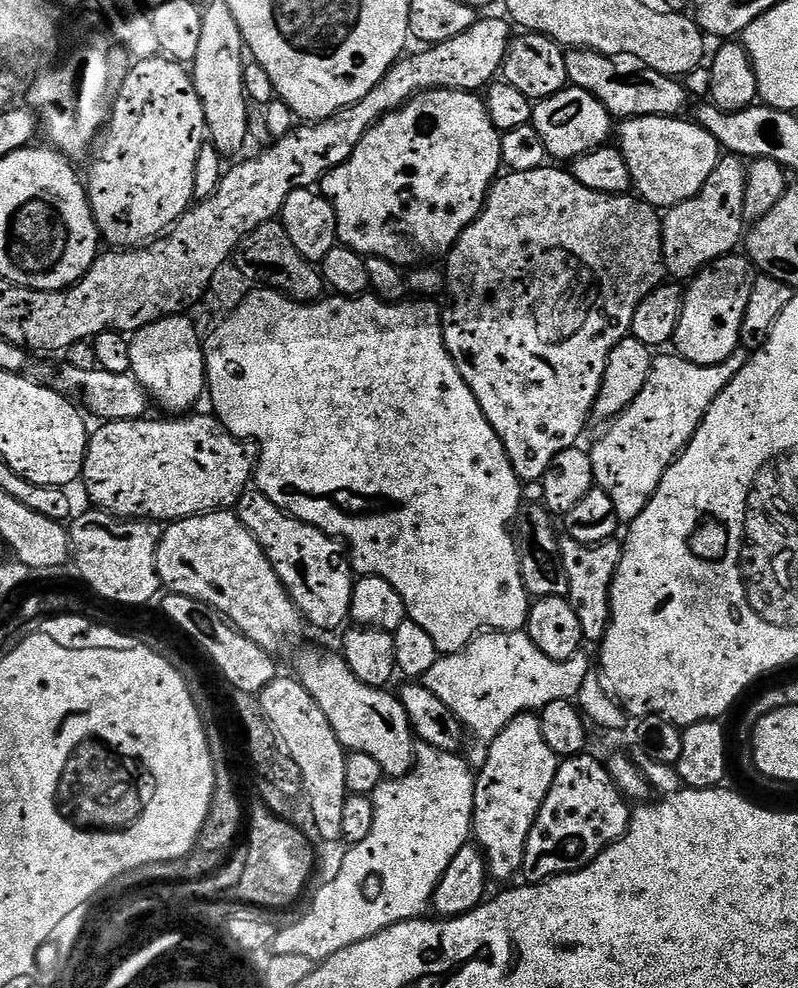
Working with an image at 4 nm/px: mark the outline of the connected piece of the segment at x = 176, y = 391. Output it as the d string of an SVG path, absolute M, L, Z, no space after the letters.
M187 315L164 316L150 326L140 328L130 336L130 366L131 373L137 382L147 391L149 397L160 408L165 408L168 414L188 414L206 392L206 377L204 374L204 346L195 319L187 320Z

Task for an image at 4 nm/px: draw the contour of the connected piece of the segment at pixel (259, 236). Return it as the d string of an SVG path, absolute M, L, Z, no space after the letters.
M279 219L266 222L262 226L258 226L258 230L251 232L243 242L243 252L243 271L253 281L256 279L257 285L275 288L289 300L297 300L299 304L317 303L325 295L326 285L323 271L313 261L302 258L302 254L298 254L294 242L290 242L290 234L286 234Z

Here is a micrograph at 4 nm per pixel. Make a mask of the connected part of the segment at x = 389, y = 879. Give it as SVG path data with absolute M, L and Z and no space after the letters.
M424 743L416 745L416 760L412 763L412 769L405 776L395 778L386 778L372 791L372 805L374 806L374 826L370 829L370 834L362 842L351 845L347 849L348 853L344 856L344 861L340 864L340 869L333 874L332 880L328 880L316 892L316 897L312 900L312 905L304 912L301 920L293 922L289 928L280 928L276 937L273 938L270 945L270 952L273 956L278 955L298 955L312 961L319 962L321 960L329 960L334 954L338 954L338 950L346 950L355 944L362 944L368 941L371 936L378 934L382 930L386 930L395 924L401 924L407 920L421 919L429 911L432 895L438 886L438 882L442 882L442 874L446 874L446 866L450 866L450 862L454 862L454 854L458 854L458 850L462 850L464 845L469 843L472 836L472 815L474 814L474 790L476 789L476 776L474 768L471 768L463 755L443 752Z

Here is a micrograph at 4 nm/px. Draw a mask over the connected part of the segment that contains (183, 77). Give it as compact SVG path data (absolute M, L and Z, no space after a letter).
M161 54L149 60L136 60L128 77L120 86L120 93L114 96L114 105L111 107L108 123L102 132L102 139L98 144L100 157L92 164L88 176L86 172L86 187L88 189L88 201L92 207L92 213L96 219L96 228L99 230L103 243L116 250L135 250L141 246L147 246L153 240L165 235L172 225L192 207L194 203L194 178L198 166L198 156L208 136L208 123L202 110L202 98L198 98L198 90L192 81L191 71L185 65L176 60L170 60Z

